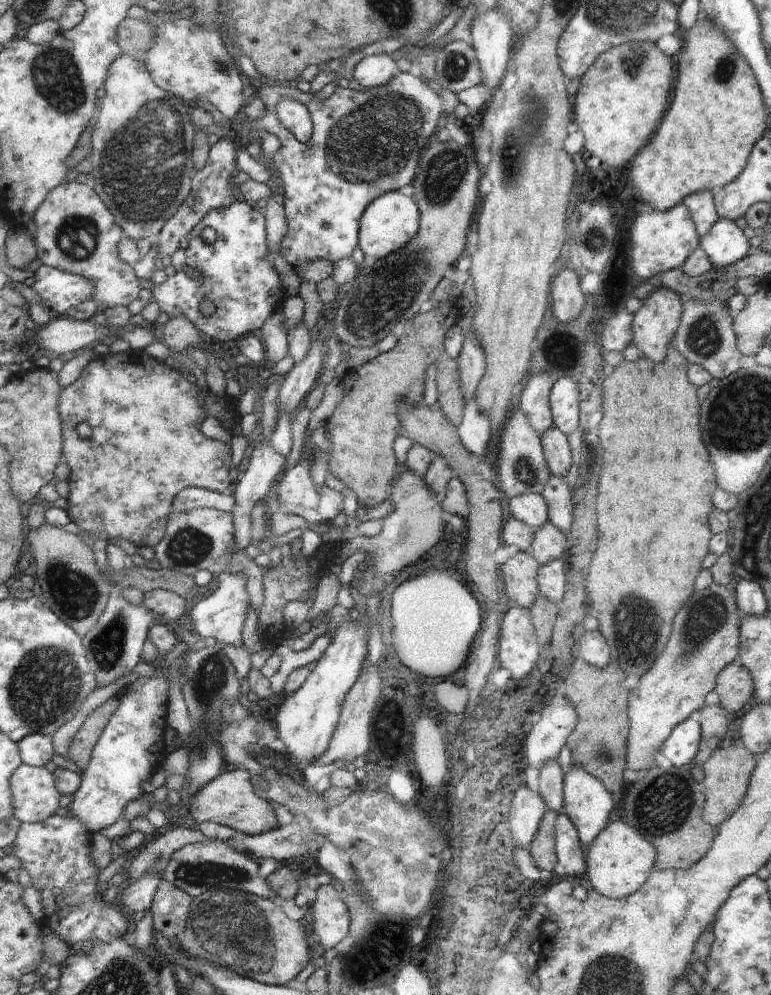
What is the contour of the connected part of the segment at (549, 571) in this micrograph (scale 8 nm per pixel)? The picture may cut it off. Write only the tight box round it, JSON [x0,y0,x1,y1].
[537,559,566,603]

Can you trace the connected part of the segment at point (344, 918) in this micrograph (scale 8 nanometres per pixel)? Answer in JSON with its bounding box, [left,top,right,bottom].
[309,884,351,950]

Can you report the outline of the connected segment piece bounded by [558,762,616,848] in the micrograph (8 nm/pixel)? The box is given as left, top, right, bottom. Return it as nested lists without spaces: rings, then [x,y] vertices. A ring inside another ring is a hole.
[[[573,762],[570,770],[563,773],[563,806],[558,814],[566,815],[573,822],[584,848],[592,844],[600,831],[604,830],[615,805],[612,794],[606,790],[604,783],[598,777],[588,774],[576,763]]]

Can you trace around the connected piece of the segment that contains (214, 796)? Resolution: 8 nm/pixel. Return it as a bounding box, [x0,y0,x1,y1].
[188,768,280,835]

